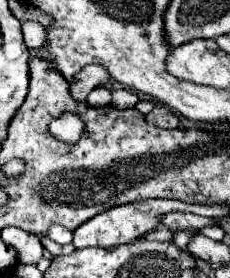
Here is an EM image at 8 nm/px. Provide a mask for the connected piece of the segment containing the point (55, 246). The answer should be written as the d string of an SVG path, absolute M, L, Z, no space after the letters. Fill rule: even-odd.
M47 236L41 239L41 243L43 247L46 248L54 257L70 255L76 249L73 243L60 245L54 241L51 241L51 239L49 239Z

